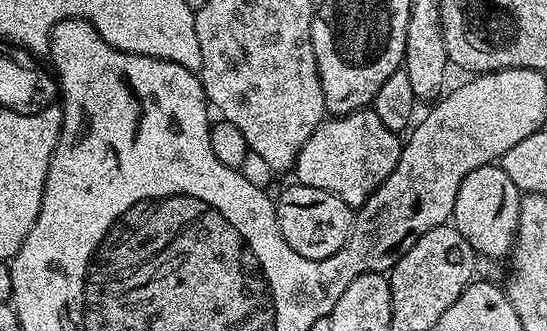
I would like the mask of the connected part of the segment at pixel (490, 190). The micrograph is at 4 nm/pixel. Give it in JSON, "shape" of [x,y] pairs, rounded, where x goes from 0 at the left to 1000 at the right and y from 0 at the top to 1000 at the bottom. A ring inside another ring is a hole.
{"shape":[[[896,498],[892,505],[878,505],[876,511],[868,511],[861,523],[854,523],[854,535],[846,535],[846,559],[839,559],[839,583],[832,595],[832,631],[828,634],[828,656],[824,665],[826,683],[835,689],[839,704],[846,704],[846,716],[865,743],[867,758],[872,761],[874,770],[887,770],[892,779],[898,779],[907,789],[916,789],[929,773],[931,761],[938,752],[938,728],[945,719],[945,683],[949,680],[949,656],[952,653],[952,589],[945,583],[938,583],[938,592],[931,601],[931,577],[936,580],[940,574],[938,550],[934,547],[934,535],[927,535],[927,523],[920,523],[920,511],[912,498]],[[931,601],[931,650],[916,650],[916,634],[923,625],[923,610]]]}

